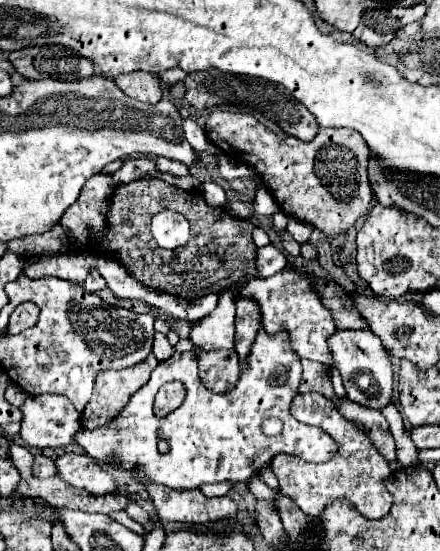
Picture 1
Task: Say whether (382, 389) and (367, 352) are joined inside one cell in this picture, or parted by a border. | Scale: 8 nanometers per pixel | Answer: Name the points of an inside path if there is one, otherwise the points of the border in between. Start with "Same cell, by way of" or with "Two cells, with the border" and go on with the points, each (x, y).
Same cell, by way of (381, 370)

